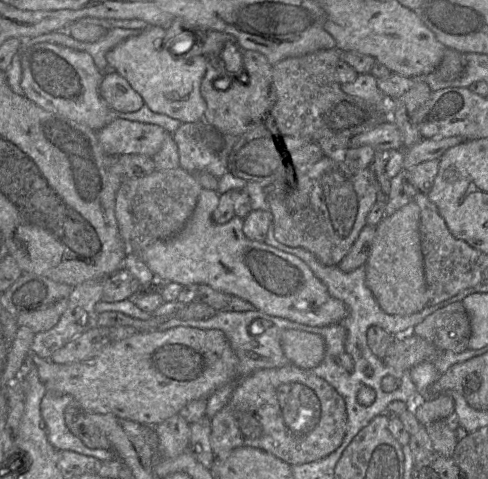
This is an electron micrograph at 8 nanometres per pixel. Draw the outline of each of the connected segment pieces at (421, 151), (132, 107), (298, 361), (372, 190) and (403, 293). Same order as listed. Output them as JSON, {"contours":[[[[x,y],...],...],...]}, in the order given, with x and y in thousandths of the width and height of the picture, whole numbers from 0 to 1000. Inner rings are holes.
{"contours":[[[[945,284],[906,290],[863,290],[828,311],[826,355],[838,355],[861,340],[900,332],[920,309],[957,294]]],[[[234,148],[211,154],[205,198],[236,234],[277,234],[295,221],[293,207],[262,171]]],[[[590,687],[574,701],[580,735],[596,760],[637,772],[650,766],[666,743],[666,712],[652,697]]],[[[670,326],[639,344],[617,344],[594,359],[594,395],[584,409],[568,409],[549,426],[557,447],[561,493],[592,516],[621,518],[645,532],[668,555],[693,555],[752,470],[752,449],[773,420],[773,380],[764,355],[717,353]]],[[[842,420],[770,472],[748,549],[748,589],[779,643],[793,656],[836,660],[875,639],[869,543],[861,505],[861,436]]]]}

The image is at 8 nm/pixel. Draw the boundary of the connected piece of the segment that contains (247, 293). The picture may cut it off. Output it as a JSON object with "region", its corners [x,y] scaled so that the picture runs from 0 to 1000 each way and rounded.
{"region":[[[414,395],[406,411],[402,430],[398,434],[398,441],[393,449],[389,451],[387,459],[377,470],[377,474],[359,491],[338,501],[330,501],[330,503],[314,507],[305,511],[303,516],[299,516],[289,528],[285,528],[285,534],[289,537],[293,547],[301,553],[305,564],[318,576],[320,587],[357,589],[373,597],[391,595],[391,593],[426,595],[439,605],[445,605],[449,610],[457,610],[461,614],[469,614],[475,618],[484,618],[498,626],[508,628],[523,641],[525,647],[535,649],[543,656],[549,656],[553,660],[584,664],[584,666],[611,672],[623,678],[631,678],[631,681],[662,683],[662,681],[695,676],[709,662],[709,658],[713,656],[713,645],[709,637],[701,628],[689,622],[682,622],[672,612],[668,597],[645,576],[645,572],[639,568],[639,564],[621,543],[617,543],[609,534],[584,528],[576,522],[570,522],[568,518],[551,514],[543,509],[543,505],[527,505],[527,503],[508,499],[498,486],[498,457],[490,453],[482,451],[471,461],[455,470],[441,468],[434,459],[434,447],[445,434],[447,426],[449,426],[449,405],[445,401],[436,397]]]}

